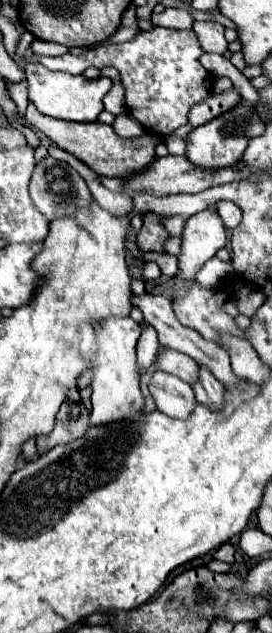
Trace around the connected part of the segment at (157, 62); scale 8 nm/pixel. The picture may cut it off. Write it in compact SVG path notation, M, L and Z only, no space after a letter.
M154 27L152 31L140 31L132 41L126 43L108 43L90 47L82 55L66 53L62 57L40 57L30 49L26 57L36 57L44 67L52 71L66 73L84 73L88 67L116 67L124 81L126 91L126 107L132 117L136 117L142 127L156 135L170 135L178 127L188 123L188 111L208 97L210 83L206 79L210 73L200 65L200 43L196 33L178 31L166 27Z

